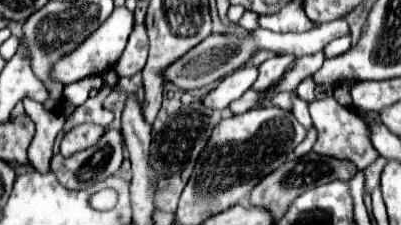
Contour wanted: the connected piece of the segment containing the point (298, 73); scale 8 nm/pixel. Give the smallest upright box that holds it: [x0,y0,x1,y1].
[265,51,325,103]

